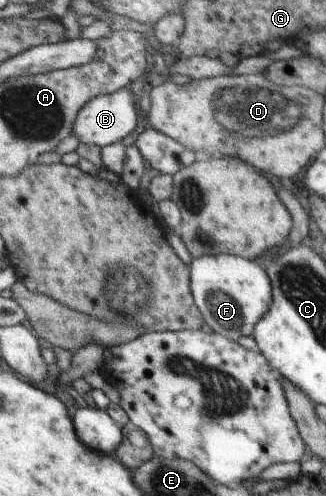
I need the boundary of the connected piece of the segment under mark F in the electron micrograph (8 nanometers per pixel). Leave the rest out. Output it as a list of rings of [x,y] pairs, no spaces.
[[[235,254],[193,258],[189,266],[189,290],[204,322],[230,341],[237,341],[242,336],[252,337],[256,323],[266,315],[272,303],[269,273],[253,260]]]

